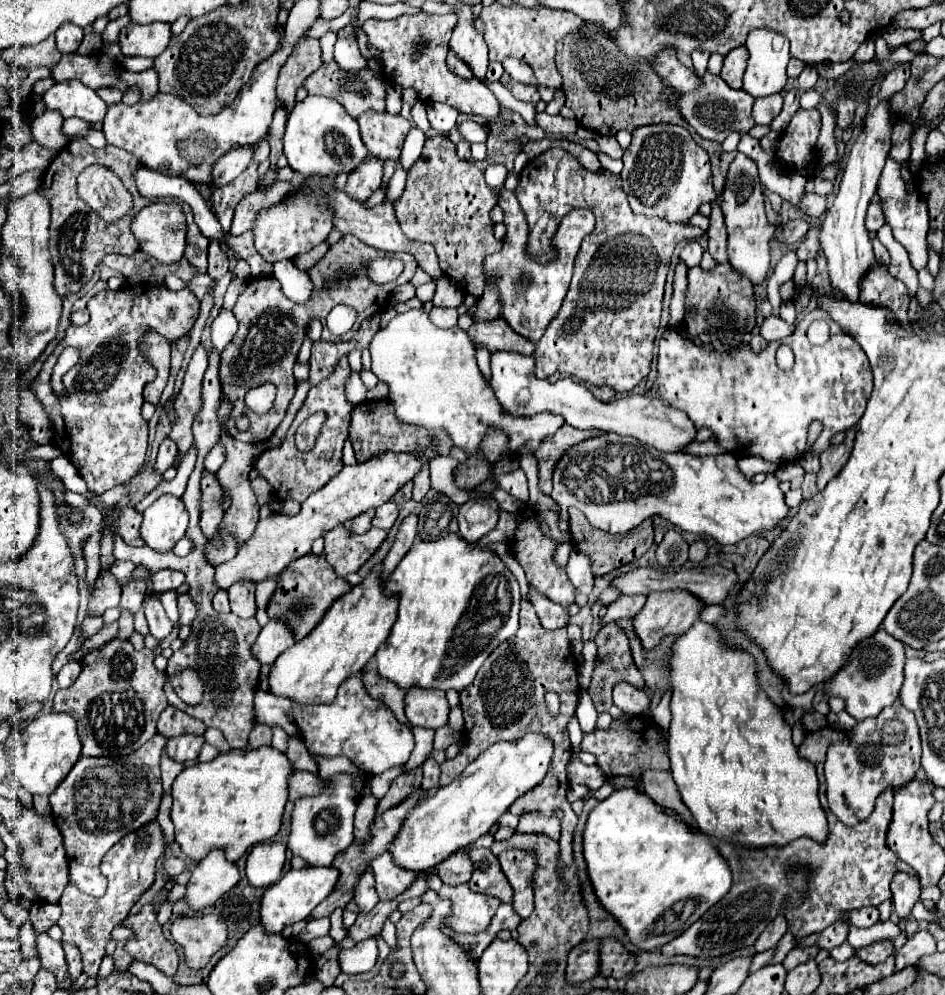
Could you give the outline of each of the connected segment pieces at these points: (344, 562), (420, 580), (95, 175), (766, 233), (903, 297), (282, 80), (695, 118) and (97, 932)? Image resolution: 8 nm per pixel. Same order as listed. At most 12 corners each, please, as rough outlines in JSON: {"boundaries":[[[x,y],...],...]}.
{"boundaries":[[[387,532],[325,534],[325,560],[345,578],[381,546]],[[415,540],[377,670],[463,690],[519,628],[487,546]],[[91,164],[79,196],[105,222],[133,208],[133,196],[107,166]],[[729,166],[721,210],[729,264],[759,286],[769,272],[767,222],[757,166]],[[883,262],[861,278],[861,302],[887,306],[909,326],[907,286]],[[319,40],[297,44],[277,82],[279,104],[291,112],[295,92],[321,66]],[[705,74],[677,106],[699,136],[753,128],[753,96]],[[157,820],[101,862],[101,898],[63,892],[63,942],[97,976],[111,932],[153,884],[165,834]]]}

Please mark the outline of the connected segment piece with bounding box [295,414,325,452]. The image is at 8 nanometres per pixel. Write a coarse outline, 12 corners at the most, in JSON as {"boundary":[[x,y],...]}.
{"boundary":[[313,414],[299,426],[297,448],[313,448],[321,430],[323,414]]}

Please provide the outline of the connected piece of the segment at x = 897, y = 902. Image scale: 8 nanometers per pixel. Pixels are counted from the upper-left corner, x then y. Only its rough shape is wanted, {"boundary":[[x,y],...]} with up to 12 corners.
{"boundary":[[907,872],[893,878],[893,908],[907,918],[919,900],[919,882]]}

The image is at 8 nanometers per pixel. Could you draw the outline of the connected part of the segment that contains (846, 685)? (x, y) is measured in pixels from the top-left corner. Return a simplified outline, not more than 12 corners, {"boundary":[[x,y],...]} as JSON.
{"boundary":[[883,628],[823,682],[865,720],[899,698],[905,644]]}

